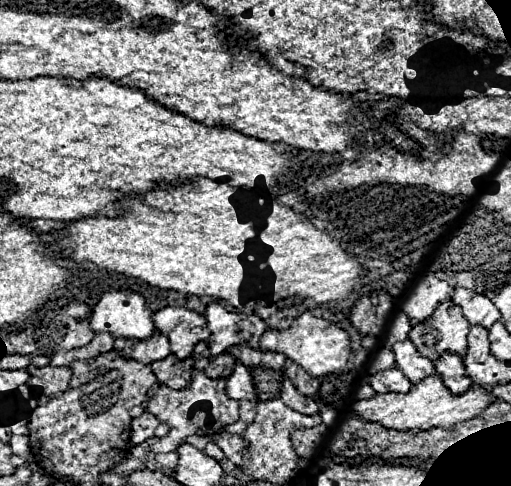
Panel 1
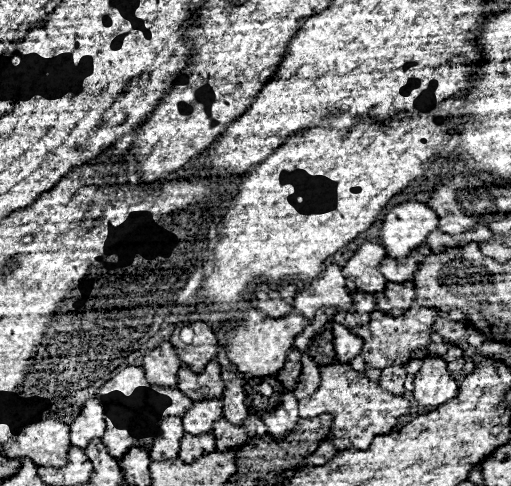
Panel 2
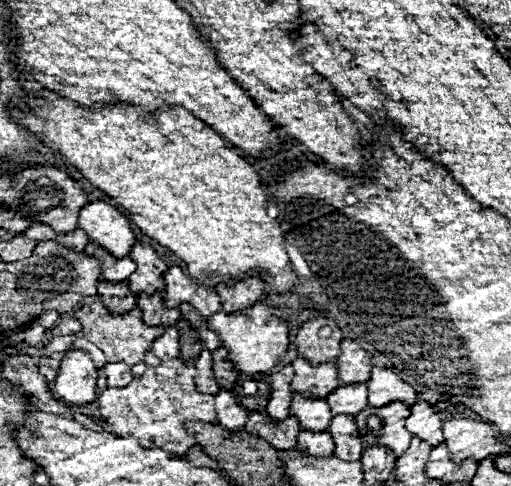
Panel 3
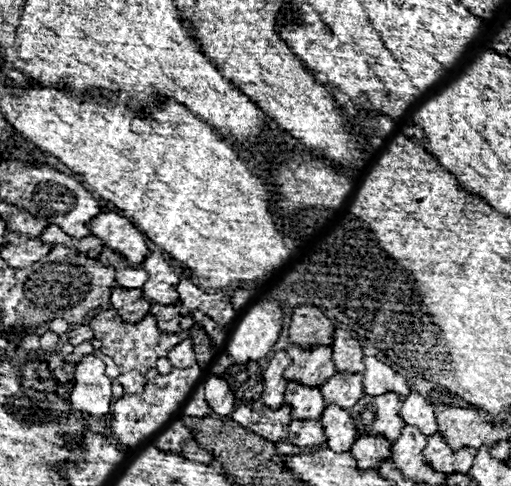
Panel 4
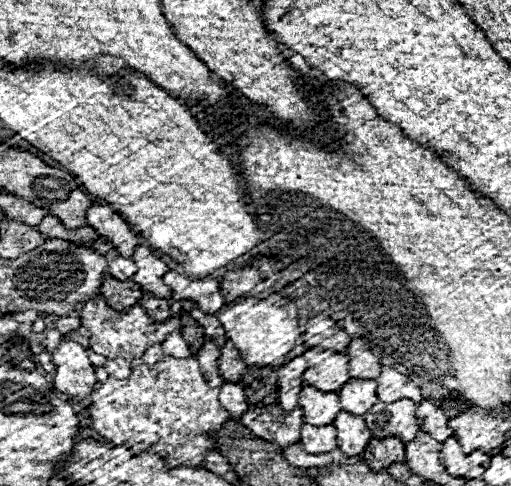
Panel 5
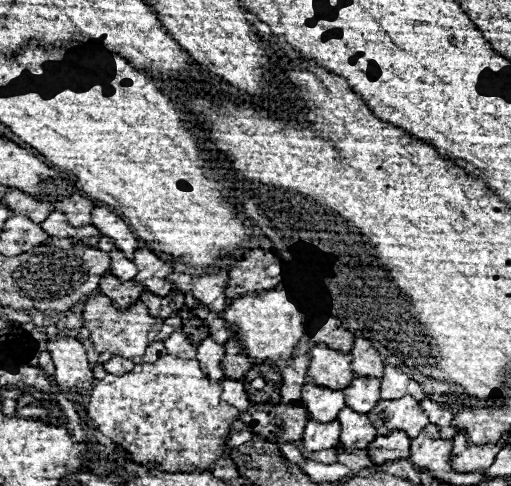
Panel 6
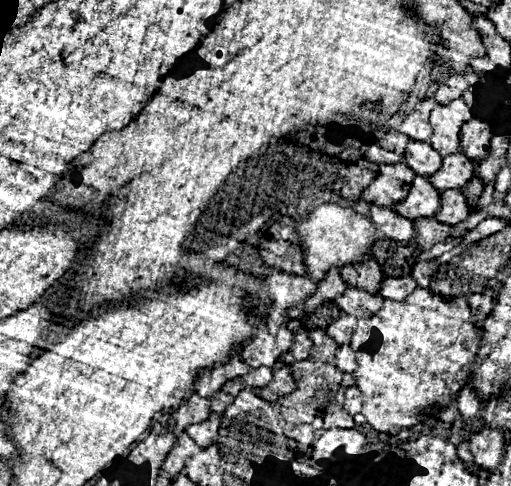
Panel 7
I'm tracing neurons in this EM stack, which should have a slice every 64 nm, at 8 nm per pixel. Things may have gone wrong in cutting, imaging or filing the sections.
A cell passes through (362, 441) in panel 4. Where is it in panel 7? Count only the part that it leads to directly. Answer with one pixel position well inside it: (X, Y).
(475, 141)

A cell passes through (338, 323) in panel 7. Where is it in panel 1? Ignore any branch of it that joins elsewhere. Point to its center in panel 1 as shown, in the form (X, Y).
(240, 386)

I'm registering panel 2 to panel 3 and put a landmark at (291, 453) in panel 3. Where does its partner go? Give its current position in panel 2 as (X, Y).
(219, 453)

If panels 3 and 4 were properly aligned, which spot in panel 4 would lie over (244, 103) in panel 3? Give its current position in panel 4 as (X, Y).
(256, 112)

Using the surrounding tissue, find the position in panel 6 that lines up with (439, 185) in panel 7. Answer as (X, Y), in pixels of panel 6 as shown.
(343, 414)

